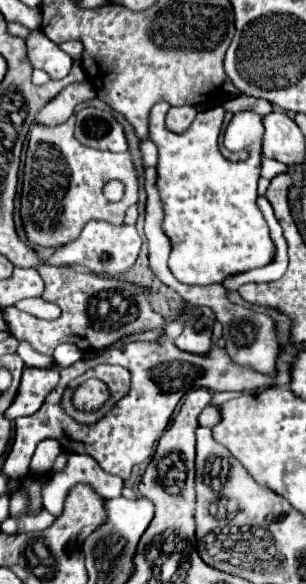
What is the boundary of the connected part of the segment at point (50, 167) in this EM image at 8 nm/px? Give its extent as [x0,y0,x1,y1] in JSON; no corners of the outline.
[21,115,139,245]

